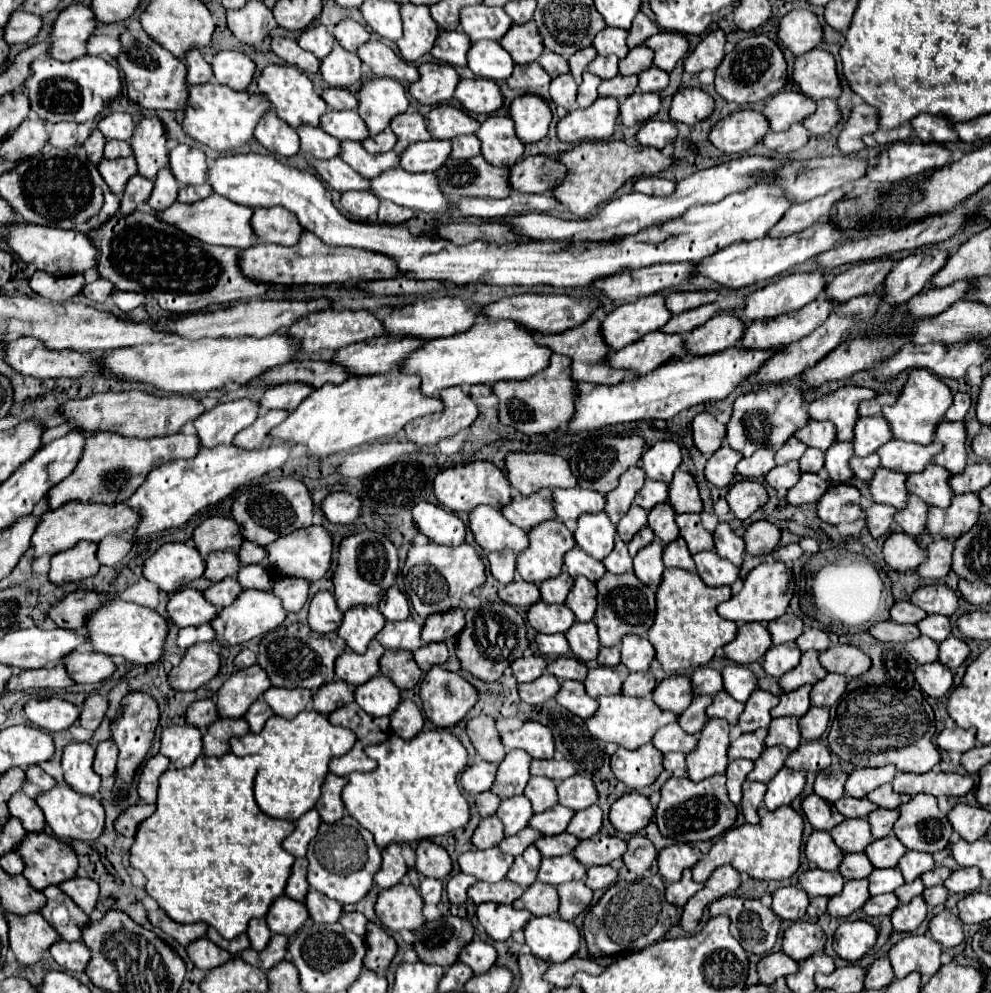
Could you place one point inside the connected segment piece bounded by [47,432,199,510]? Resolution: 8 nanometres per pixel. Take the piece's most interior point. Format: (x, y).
(111, 468)

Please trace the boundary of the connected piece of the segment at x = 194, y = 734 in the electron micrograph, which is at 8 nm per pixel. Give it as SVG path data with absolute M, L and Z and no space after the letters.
M169 726L161 734L161 754L171 760L175 768L191 766L201 756L201 732L195 726Z

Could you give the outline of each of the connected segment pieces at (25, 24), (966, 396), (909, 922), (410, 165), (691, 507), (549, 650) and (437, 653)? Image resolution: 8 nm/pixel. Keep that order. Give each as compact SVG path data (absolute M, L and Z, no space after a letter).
M17 10L13 18L9 18L5 26L5 40L11 44L23 44L33 40L43 28L43 18L29 14L25 10Z
M957 392L953 406L945 414L945 420L951 420L951 422L953 420L963 420L969 408L971 408L971 394L969 392Z
M921 896L913 898L909 904L901 904L893 914L891 922L893 928L899 932L913 932L921 926L921 922L927 918L927 904Z
M429 140L429 142L415 142L401 154L401 168L409 172L437 172L451 154L449 140Z
M677 470L673 482L669 484L669 504L675 512L703 512L703 502L699 498L697 484L689 472Z
M537 634L537 648L543 656L565 656L569 642L563 634Z
M437 642L437 644L425 644L421 650L417 650L415 654L415 662L425 668L425 666L441 666L447 662L449 658L449 652L447 652L447 646Z

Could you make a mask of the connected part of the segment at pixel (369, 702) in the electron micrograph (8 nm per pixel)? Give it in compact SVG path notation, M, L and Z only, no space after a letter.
M377 676L365 686L357 686L355 702L371 716L391 716L401 702L401 690L389 678Z

